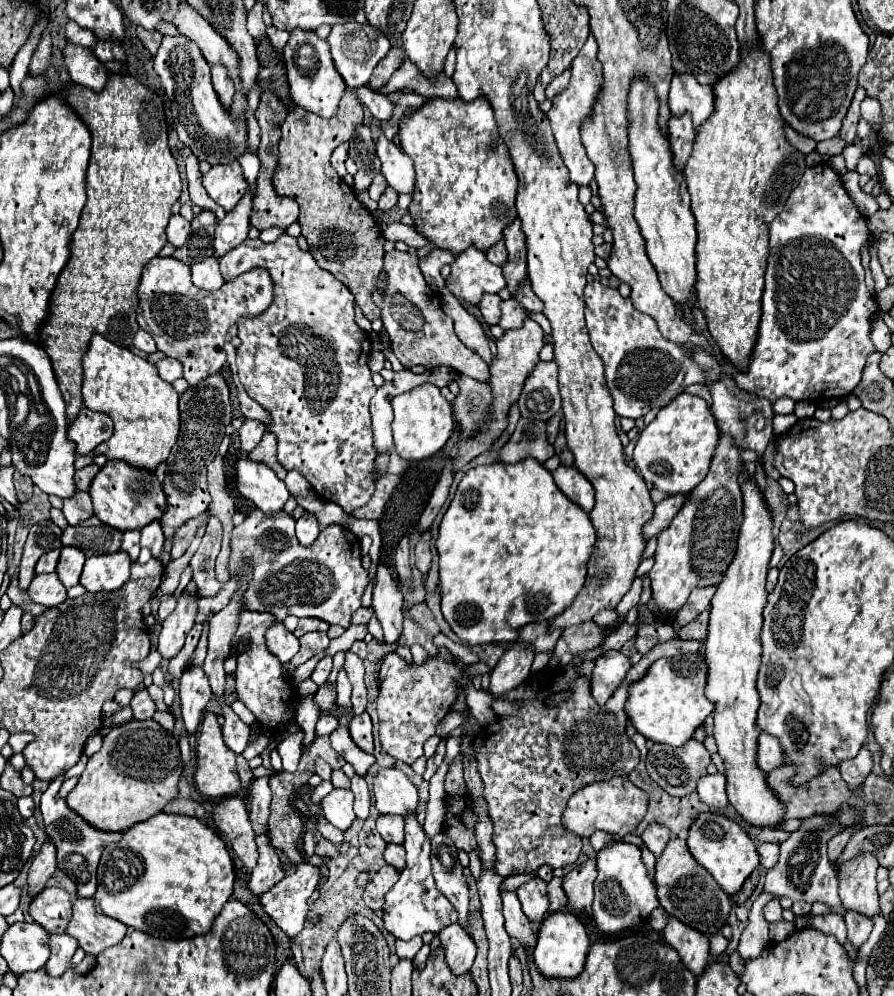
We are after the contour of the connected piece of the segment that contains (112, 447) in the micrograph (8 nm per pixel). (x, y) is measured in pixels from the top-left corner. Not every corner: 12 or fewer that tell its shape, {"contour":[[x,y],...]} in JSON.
{"contour":[[93,335],[87,409],[113,437],[93,455],[157,471],[179,435],[179,395],[155,365]]}

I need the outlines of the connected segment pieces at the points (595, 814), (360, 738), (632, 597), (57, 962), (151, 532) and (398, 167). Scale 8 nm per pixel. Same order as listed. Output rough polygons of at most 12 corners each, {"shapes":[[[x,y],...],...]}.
{"shapes":[[[627,777],[573,795],[563,827],[577,837],[637,829],[647,793]],[[369,713],[353,715],[349,731],[357,747],[373,753]],[[641,577],[633,581],[623,601],[615,607],[617,615],[625,619],[631,607],[637,607],[641,595]],[[49,935],[51,957],[45,965],[59,977],[77,951],[77,941],[67,935]],[[159,521],[141,529],[141,547],[155,559],[161,555],[163,537]],[[383,133],[375,151],[399,193],[415,185],[413,161]]]}

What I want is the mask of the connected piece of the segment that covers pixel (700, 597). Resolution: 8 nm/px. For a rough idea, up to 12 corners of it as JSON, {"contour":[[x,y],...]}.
{"contour":[[695,587],[677,611],[677,623],[687,625],[709,609],[715,587]]}

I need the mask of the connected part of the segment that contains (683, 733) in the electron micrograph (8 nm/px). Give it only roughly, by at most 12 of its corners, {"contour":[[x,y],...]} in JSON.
{"contour":[[703,655],[659,659],[625,711],[655,743],[683,745],[713,713]]}

